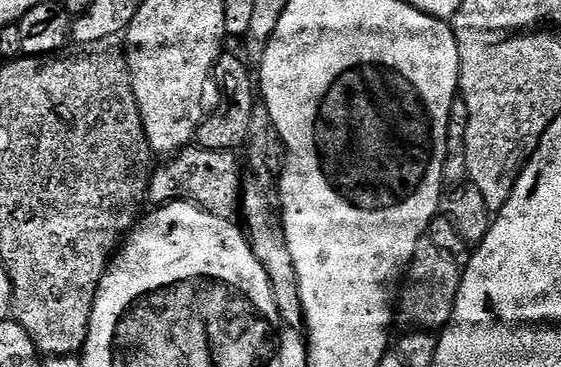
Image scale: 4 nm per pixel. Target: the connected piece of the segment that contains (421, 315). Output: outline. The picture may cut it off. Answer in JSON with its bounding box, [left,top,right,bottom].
[396,237,463,333]

